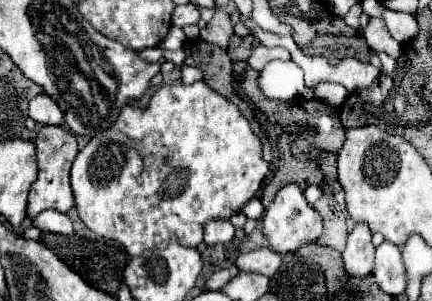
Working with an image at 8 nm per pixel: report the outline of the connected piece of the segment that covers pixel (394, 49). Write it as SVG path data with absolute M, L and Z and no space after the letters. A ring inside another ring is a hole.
M370 18L368 22L368 28L362 30L362 36L366 38L368 46L374 50L374 52L388 52L392 58L398 58L400 56L400 44L390 36L388 28L386 28L386 22L382 18Z

